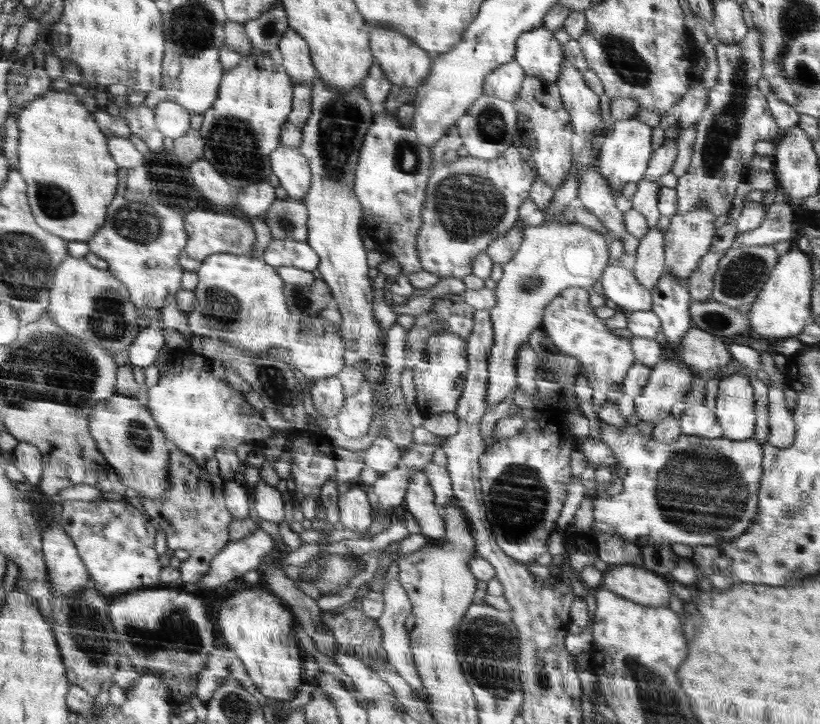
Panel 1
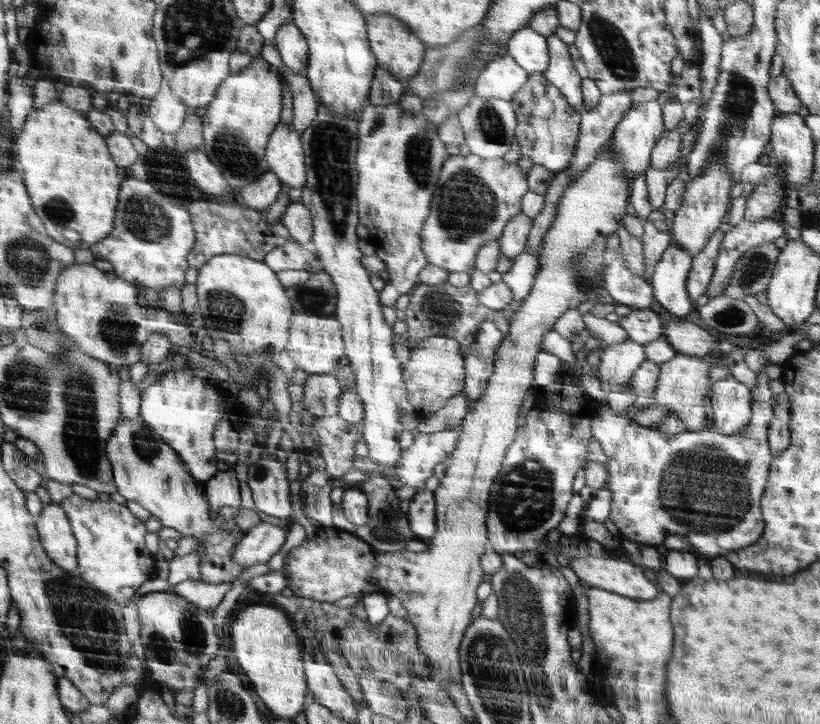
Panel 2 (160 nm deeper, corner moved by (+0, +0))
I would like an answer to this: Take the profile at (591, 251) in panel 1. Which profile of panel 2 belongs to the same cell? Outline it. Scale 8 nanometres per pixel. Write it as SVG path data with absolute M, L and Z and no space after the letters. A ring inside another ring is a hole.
M541 246L526 248L513 258L510 270L502 274L502 283L513 295L513 301L506 305L502 311L506 314L506 320L510 322L514 313L517 313L519 306L523 303L526 295L529 295L539 268L539 258L541 257Z

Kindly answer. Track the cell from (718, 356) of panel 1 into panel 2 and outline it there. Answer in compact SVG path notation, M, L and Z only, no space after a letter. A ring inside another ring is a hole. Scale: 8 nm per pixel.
M671 319L664 324L664 337L678 353L705 357L710 354L716 344L707 329L698 326L695 319Z

